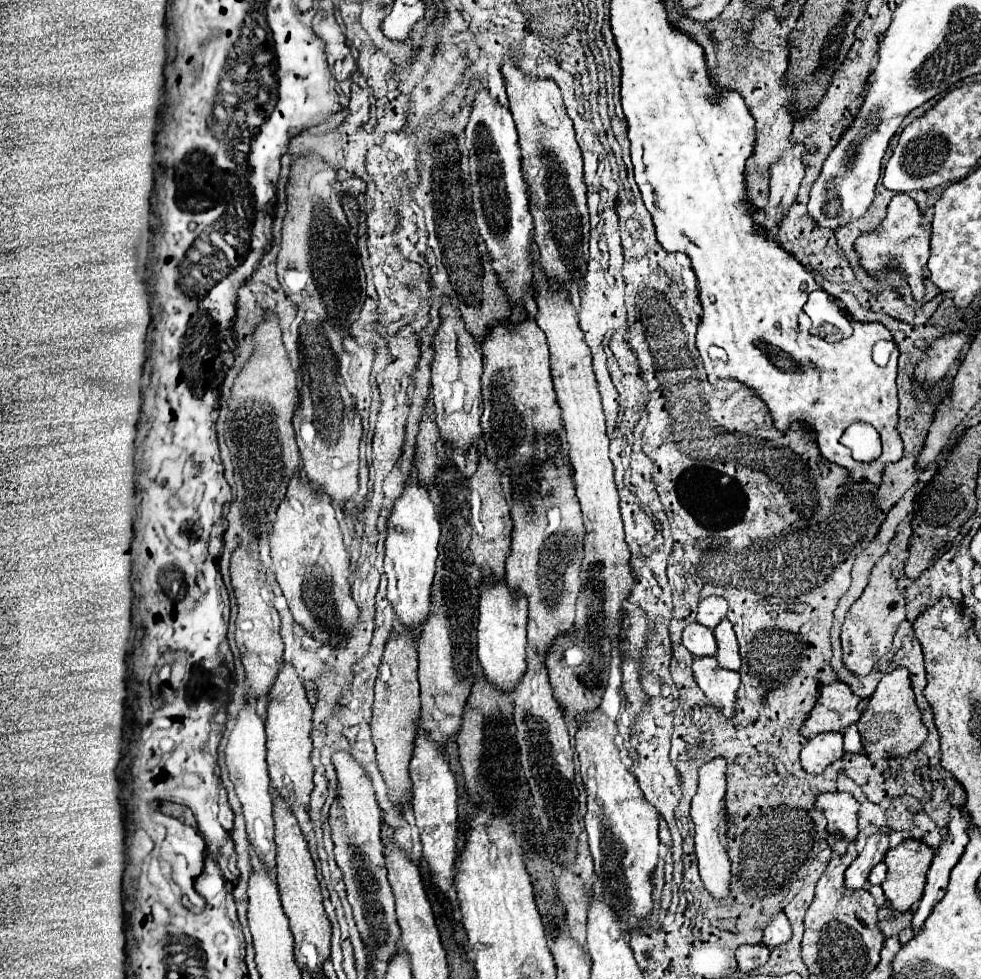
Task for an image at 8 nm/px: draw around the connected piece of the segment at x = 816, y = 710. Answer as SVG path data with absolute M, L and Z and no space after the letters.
M834 681L822 687L818 703L812 707L806 723L800 727L800 735L814 737L826 731L844 731L848 725L860 719L858 703L860 697L856 697L842 681Z

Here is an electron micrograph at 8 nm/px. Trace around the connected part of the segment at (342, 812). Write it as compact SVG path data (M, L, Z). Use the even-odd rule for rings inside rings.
M336 751L332 755L332 765L338 777L338 793L330 807L328 825L334 841L336 863L344 875L342 879L346 885L348 903L352 905L354 921L362 941L378 961L388 961L398 949L400 927L396 923L392 887L386 879L384 845L380 839L380 807L376 803L374 787L366 769L348 751Z

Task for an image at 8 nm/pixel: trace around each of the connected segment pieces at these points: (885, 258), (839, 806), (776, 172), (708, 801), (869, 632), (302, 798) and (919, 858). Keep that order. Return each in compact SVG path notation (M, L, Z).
M898 193L890 201L890 205L886 209L886 217L880 223L880 227L876 227L870 233L864 233L854 243L854 249L860 257L860 265L870 275L878 277L884 271L898 267L904 273L904 279L910 285L916 301L920 301L926 295L924 277L922 277L922 269L926 267L928 257L930 257L930 227L926 227L926 223L928 223L928 217L918 209L916 201L912 197L908 197L906 193Z
M838 791L836 793L822 793L816 799L816 809L820 809L828 821L828 825L826 825L828 845L832 847L832 851L836 855L844 855L848 843L858 837L858 809L860 809L858 801L848 793L838 793Z
M794 145L772 167L770 195L768 195L768 205L764 209L766 219L762 223L766 233L776 229L780 225L780 221L786 217L788 209L794 205L802 177L804 177L802 145Z
M722 757L708 761L702 769L700 769L700 785L698 791L692 799L692 821L696 825L696 855L698 855L698 867L700 867L700 877L708 889L708 893L714 899L722 899L728 895L728 885L730 885L730 859L724 847L724 839L720 833L720 821L722 821L722 799L724 799L724 791L726 791L726 761Z
M902 525L894 539L890 541L888 545L888 551L882 559L876 561L872 573L870 573L870 579L868 579L868 585L864 589L864 593L860 595L860 599L856 599L856 603L848 609L846 613L846 619L844 619L844 625L842 625L842 631L840 631L840 641L842 641L842 663L844 667L858 675L858 677L864 677L872 671L874 667L874 645L892 645L892 637L900 625L900 621L904 619L906 615L906 607L904 607L904 597L900 595L898 591L898 585L896 585L896 577L894 577L894 571L892 571L892 561L908 549L910 545L910 535L904 531L908 525Z
M282 661L282 667L270 687L270 701L266 707L266 763L274 789L286 799L288 805L300 803L308 807L312 793L314 767L310 763L310 729L312 729L312 707L306 699L306 689L296 675L296 669Z
M906 839L902 841L900 845L888 849L886 857L884 857L884 863L888 867L888 875L884 879L884 883L880 885L886 899L888 899L888 907L898 911L898 913L904 913L904 911L914 911L914 903L918 903L922 899L922 893L924 893L924 883L926 883L926 873L930 869L930 863L932 863L932 849L922 843L922 841L916 841L916 839Z

